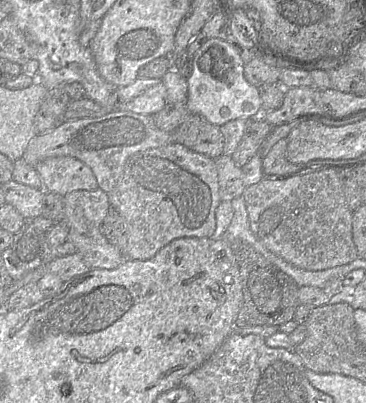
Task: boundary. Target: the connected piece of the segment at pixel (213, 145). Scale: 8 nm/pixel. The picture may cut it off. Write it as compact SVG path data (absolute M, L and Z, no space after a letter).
M190 114L173 132L173 142L217 159L223 155L224 138L219 126L199 115Z

